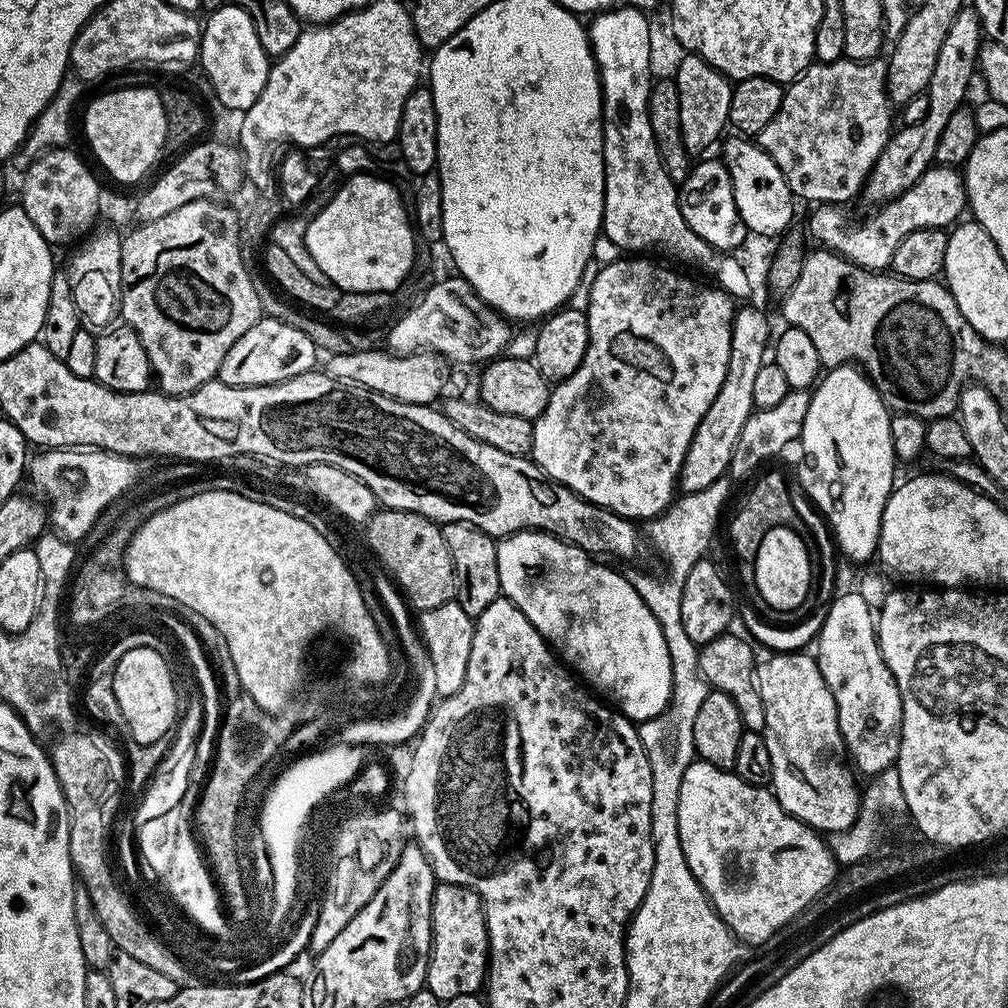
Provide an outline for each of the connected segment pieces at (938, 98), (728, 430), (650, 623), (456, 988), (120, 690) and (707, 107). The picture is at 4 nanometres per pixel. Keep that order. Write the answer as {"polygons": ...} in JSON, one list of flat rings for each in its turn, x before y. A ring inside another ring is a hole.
{"polygons":[[[965,6,950,25,950,34,946,34,946,42,942,42,942,50,938,50,938,62,934,62,934,74,930,74,930,82,926,89,928,109,926,118,917,124,904,124,888,137,882,154,878,154,878,162,870,170,868,180,862,189,863,199,868,199,872,206,879,206,900,196,910,186,922,178,922,174,933,163,938,148,938,138,942,138,942,130,946,130,946,122,965,103,968,87,972,84,972,76,977,75,982,29,980,15,975,8]],[[736,308,736,316,732,320,732,337,730,338,730,362,726,366,726,378,722,382,722,390,718,390,718,398,710,402,710,410,698,422,698,430,694,430,694,438,686,450,686,458,682,462,682,470,678,481,681,493,706,490,714,482,725,479,729,475,732,459,734,458,734,446,738,446,738,434,742,434,742,426,746,426,746,418,753,414,752,395,754,394,754,378,758,370,766,363,764,351,770,348,770,336,768,340,768,320,760,308]],[[515,532,512,536,503,537,497,543,496,549,498,550,498,578,500,579,501,593,513,604,516,604,518,610,522,610,522,614,526,614,528,621,539,630,541,636,555,649,559,659,569,669,575,670,581,677,584,675,597,688,597,690,595,689,597,693,605,692,606,695,613,696,616,699,615,707,633,722,652,720,664,713,669,700,672,699,672,663,670,662,670,654,666,650,666,638,662,638,662,626,658,626,658,618,654,618,654,614,650,614,650,610,646,610,646,602,642,602,642,598,638,598,638,590,634,590,627,575,621,574,619,576,614,569,604,565,607,563,593,558,581,548,576,548,567,540,559,540,557,536,552,536,548,532]],[[437,883,432,903,432,952,428,955,426,987,442,1002,458,998,458,994,477,995,485,987,489,959,484,901,469,888]],[[131,649,111,672,114,695,121,706,128,727,127,735,133,744,158,742,177,727,174,690,177,677,168,669,168,662,168,656,163,656,154,649]],[[684,54,681,57,674,79,678,86,678,110,682,117,682,142,689,157,696,158,704,154,699,152,706,151,716,139,719,141,725,135,724,128,729,127,730,98,734,84,700,56]]]}

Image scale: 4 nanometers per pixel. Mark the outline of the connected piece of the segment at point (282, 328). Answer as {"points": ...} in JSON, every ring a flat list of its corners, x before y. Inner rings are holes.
{"points":[[262,318,230,350,226,350,226,358,222,358,219,380,223,384,245,388,246,386,266,386,277,384,283,380,294,378,303,372,311,372,317,367,318,349,302,330,294,330,294,326,286,326,286,322,278,322,271,318]]}

